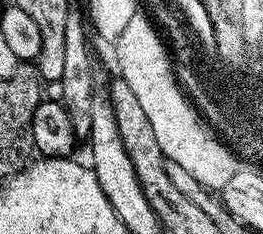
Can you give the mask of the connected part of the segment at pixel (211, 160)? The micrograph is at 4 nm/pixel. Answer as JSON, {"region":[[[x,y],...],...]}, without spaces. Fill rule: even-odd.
{"region":[[[137,16],[125,25],[116,43],[118,71],[132,88],[133,95],[152,124],[160,152],[166,161],[175,161],[211,192],[221,192],[224,184],[239,173],[239,157],[206,122],[192,105],[187,93],[178,83],[167,43],[157,34],[149,17]]]}

